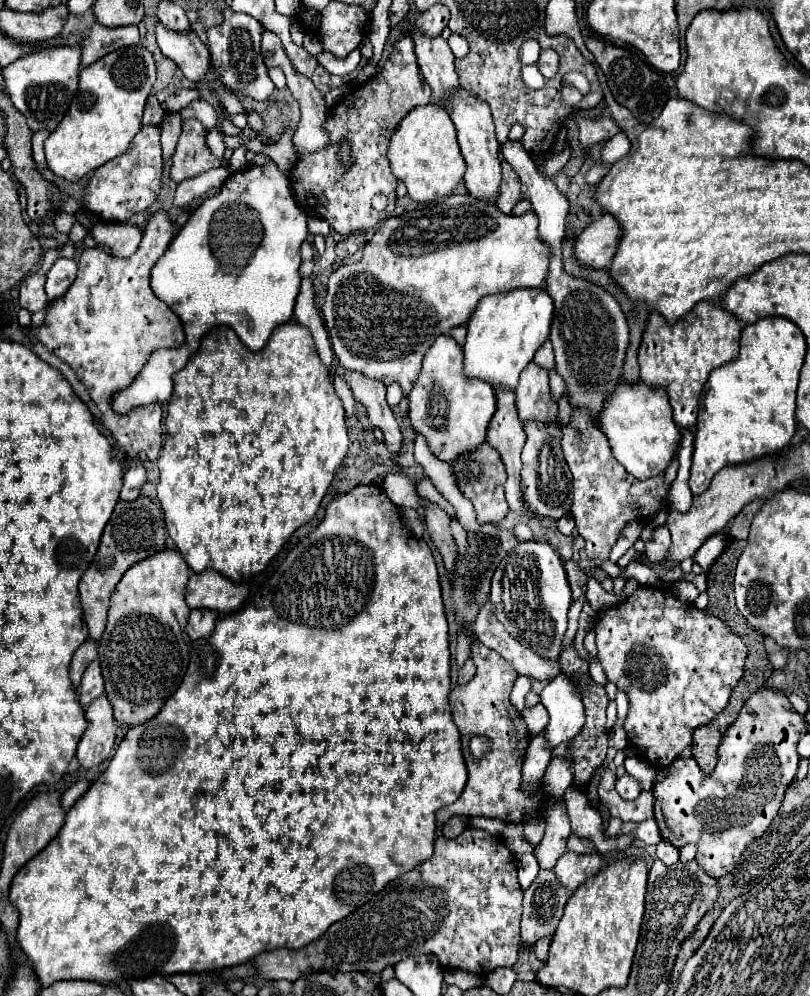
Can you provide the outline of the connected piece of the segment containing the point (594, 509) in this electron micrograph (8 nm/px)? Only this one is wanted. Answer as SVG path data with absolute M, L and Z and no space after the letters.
M576 410L570 418L570 426L562 428L562 450L572 472L574 498L570 514L576 520L576 530L584 538L584 548L592 562L610 558L610 550L628 522L644 522L658 510L666 510L668 486L664 484L664 476L640 482L628 474L612 456L608 438L590 422L586 410Z

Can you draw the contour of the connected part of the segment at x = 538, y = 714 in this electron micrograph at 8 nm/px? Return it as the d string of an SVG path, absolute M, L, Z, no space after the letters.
M536 704L536 706L532 706L532 708L526 708L526 710L522 712L522 718L524 718L526 726L528 726L528 734L530 734L530 736L536 736L536 734L540 734L542 728L546 726L546 722L548 722L548 712L544 712L544 706L542 706L542 704Z

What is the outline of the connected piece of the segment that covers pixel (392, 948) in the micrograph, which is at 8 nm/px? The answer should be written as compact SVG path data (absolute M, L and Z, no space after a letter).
M466 828L458 838L438 836L434 856L418 868L392 880L384 892L378 892L368 904L348 918L332 924L326 934L300 950L278 948L264 952L252 960L256 976L262 980L298 980L310 972L382 972L400 960L416 954L436 954L444 968L466 970L472 974L488 974L498 966L514 966L522 948L520 940L522 888L516 878L516 858L506 844L478 828Z

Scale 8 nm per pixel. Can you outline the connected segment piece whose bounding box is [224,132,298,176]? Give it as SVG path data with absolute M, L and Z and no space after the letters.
M284 132L282 138L276 142L276 144L263 144L257 139L247 139L239 136L224 136L225 146L228 148L237 148L240 146L246 146L248 150L254 153L263 153L266 156L270 156L278 168L290 176L292 174L292 168L294 164L298 162L298 154L294 150L294 144L292 144L292 134L290 132Z

